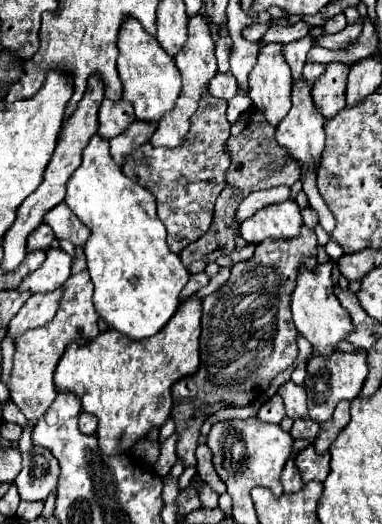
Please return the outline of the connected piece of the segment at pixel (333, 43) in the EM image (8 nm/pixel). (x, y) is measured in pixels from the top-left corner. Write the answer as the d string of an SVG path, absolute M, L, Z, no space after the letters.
M362 20L356 26L346 26L344 30L340 30L338 34L330 34L330 36L313 37L312 42L316 46L330 48L330 50L346 50L350 44L354 44L358 40L362 32Z

